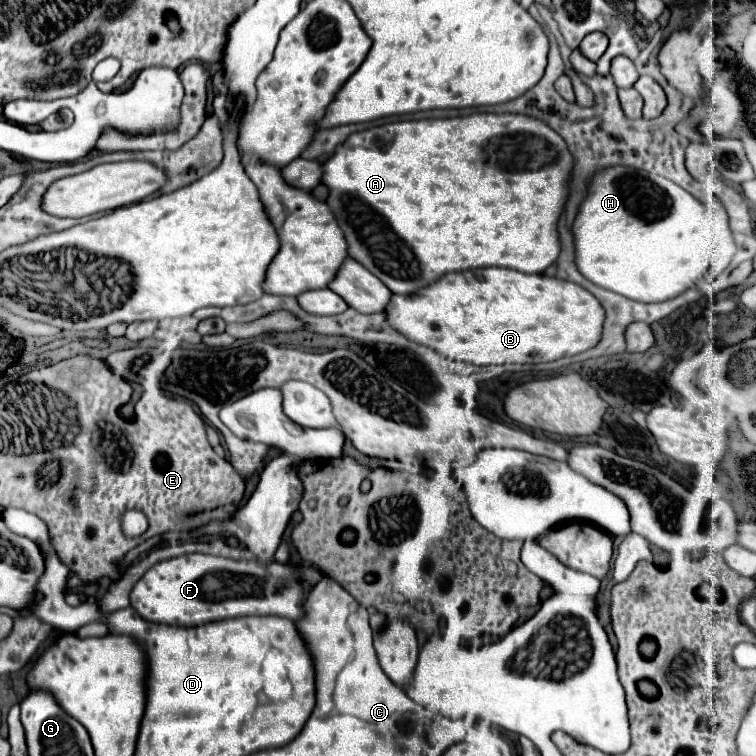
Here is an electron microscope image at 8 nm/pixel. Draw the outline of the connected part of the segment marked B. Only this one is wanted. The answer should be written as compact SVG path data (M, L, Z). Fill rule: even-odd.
M477 268L445 274L433 286L411 296L393 296L385 312L391 324L395 324L395 328L399 328L409 340L431 346L449 360L461 360L477 366L539 364L581 354L601 340L605 322L601 302L583 286L545 274L523 274L507 268Z

